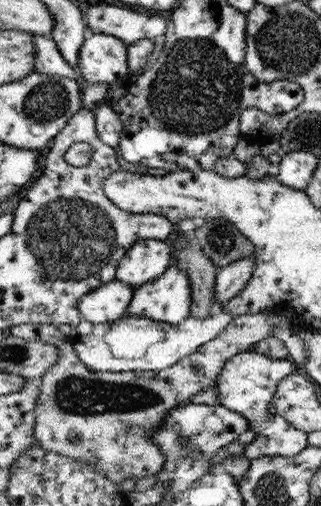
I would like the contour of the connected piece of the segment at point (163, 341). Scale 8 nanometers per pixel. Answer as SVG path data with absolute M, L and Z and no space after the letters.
M217 309L215 314L206 319L192 317L182 320L176 325L152 320L144 317L126 315L119 320L106 323L82 320L79 326L73 328L70 340L73 342L77 355L90 370L96 372L132 372L169 369L184 356L191 355L208 341L220 336L224 328L234 320L234 316Z

